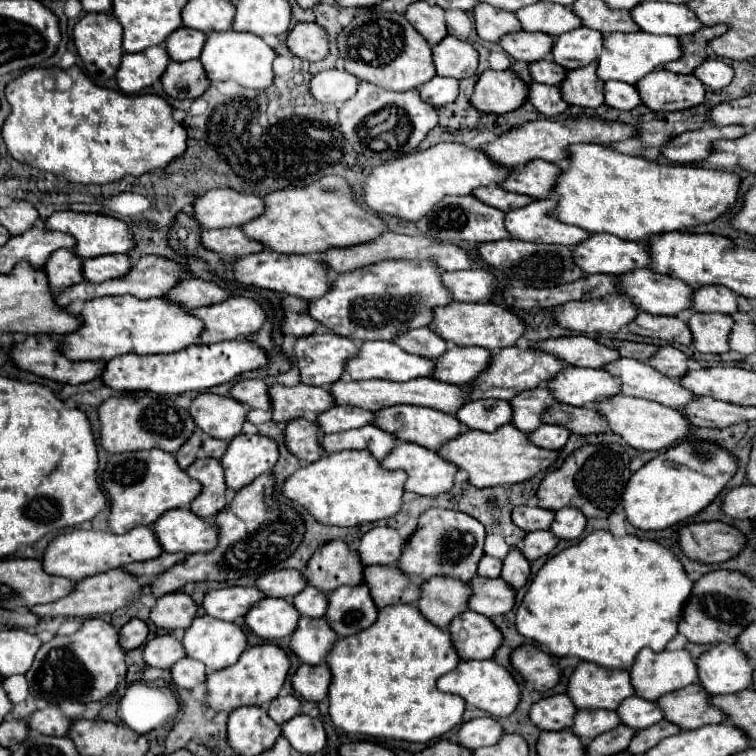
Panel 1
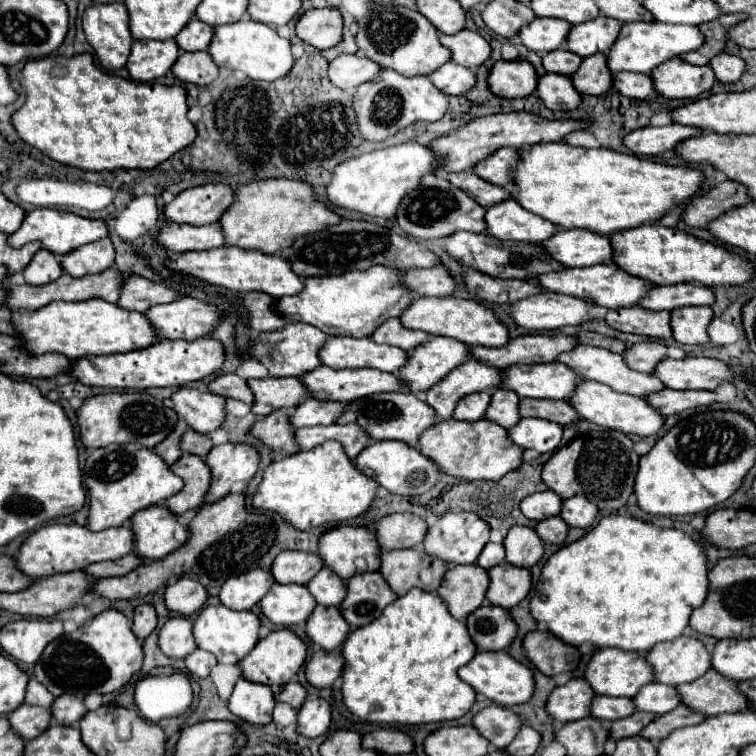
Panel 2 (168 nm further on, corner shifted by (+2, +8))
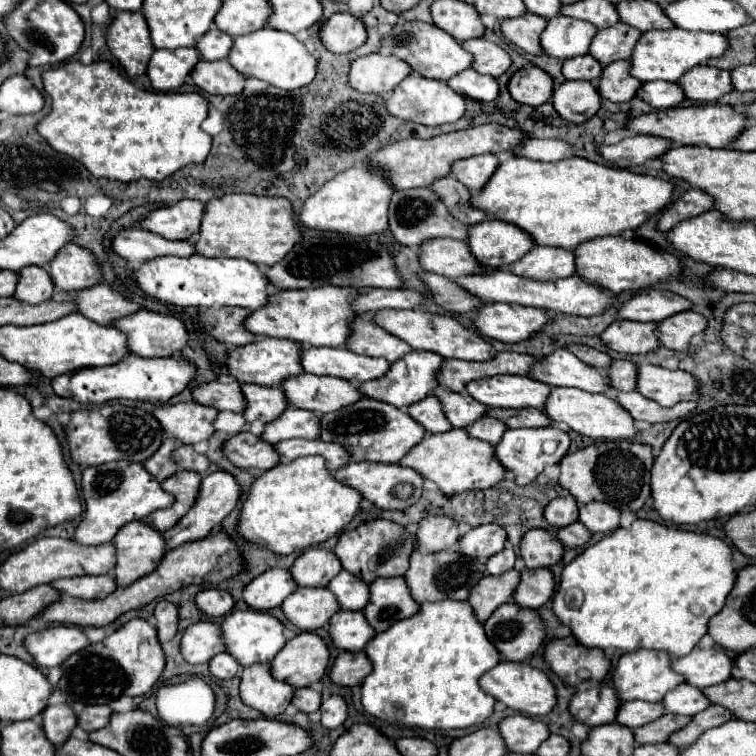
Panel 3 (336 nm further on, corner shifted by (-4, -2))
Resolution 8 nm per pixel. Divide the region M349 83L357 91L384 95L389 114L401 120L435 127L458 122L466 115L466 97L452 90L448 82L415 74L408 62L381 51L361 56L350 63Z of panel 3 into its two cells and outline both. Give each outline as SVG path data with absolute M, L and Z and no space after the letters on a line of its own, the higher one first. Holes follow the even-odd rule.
M378 51L373 54L361 56L361 58L357 58L357 60L350 63L349 83L357 91L386 96L405 78L414 74L413 68L408 62L394 55Z
M418 73L405 78L385 97L389 114L394 114L401 120L424 124L424 126L435 127L458 122L466 115L466 97L464 95L452 90L448 82L425 78Z

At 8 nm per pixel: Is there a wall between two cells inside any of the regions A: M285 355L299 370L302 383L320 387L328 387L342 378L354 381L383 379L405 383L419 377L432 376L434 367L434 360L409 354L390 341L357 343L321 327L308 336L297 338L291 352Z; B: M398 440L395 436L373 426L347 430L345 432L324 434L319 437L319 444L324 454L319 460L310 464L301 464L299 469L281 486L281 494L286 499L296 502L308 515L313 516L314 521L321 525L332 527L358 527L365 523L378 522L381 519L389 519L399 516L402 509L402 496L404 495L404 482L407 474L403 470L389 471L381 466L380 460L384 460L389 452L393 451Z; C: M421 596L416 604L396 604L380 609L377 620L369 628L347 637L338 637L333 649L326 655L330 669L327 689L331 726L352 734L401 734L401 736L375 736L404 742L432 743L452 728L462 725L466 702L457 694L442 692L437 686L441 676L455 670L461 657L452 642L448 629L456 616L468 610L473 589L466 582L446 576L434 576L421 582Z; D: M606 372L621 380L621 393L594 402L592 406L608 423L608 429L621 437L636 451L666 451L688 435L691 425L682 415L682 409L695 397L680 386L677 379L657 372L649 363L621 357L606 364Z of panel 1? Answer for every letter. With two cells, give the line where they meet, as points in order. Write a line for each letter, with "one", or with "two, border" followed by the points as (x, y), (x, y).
A: two, border (360, 343), (356, 353), (344, 363), (343, 374), (345, 377)
B: two, border (324, 454), (345, 449), (360, 449), (367, 450), (379, 461)
C: two, border (416, 604), (426, 617), (447, 631)
D: two, border (621, 393), (650, 399), (681, 411)

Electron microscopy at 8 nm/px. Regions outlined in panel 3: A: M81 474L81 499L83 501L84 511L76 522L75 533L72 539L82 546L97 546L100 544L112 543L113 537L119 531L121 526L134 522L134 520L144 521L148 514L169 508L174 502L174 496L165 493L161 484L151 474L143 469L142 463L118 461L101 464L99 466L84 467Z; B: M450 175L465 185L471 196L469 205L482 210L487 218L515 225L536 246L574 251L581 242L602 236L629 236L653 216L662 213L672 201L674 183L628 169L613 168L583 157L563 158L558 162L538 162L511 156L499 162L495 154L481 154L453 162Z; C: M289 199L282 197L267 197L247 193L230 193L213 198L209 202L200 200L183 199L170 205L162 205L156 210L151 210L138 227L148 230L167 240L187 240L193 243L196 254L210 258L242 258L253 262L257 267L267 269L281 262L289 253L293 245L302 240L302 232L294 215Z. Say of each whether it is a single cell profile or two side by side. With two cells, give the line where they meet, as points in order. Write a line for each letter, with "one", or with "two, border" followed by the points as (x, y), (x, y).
A: one
B: two, border (500, 163), (486, 180), (483, 187), (477, 192), (473, 191), (471, 193)
C: two, border (205, 203), (197, 236), (191, 241)

